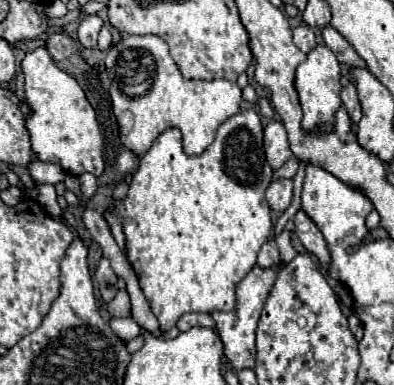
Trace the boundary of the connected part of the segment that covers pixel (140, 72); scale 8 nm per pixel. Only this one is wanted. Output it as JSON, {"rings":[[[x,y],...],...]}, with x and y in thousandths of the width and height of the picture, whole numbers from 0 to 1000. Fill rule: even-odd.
{"rings":[[[317,94],[302,114],[292,114],[292,119],[282,119],[282,125],[272,130],[272,140],[266,140],[266,182],[272,182],[277,203],[282,203],[282,234],[277,234],[277,239],[282,239],[282,265],[287,265],[287,296],[292,296],[297,317],[302,317],[302,364],[307,364],[307,374],[312,374],[317,384],[327,384],[332,395],[343,395],[348,405],[363,405],[363,400],[383,384],[383,374],[393,369],[393,358],[398,358],[409,343],[419,343],[424,332],[454,332],[454,338],[464,343],[464,384],[470,384],[475,400],[510,400],[510,395],[546,364],[551,332],[556,332],[581,301],[602,296],[607,281],[612,281],[612,229],[607,229],[596,213],[586,213],[586,208],[536,208],[536,213],[520,213],[520,208],[470,208],[470,203],[459,197],[449,166],[439,161],[434,140],[429,140],[424,109],[419,109],[414,99],[404,99],[404,94]]]}

